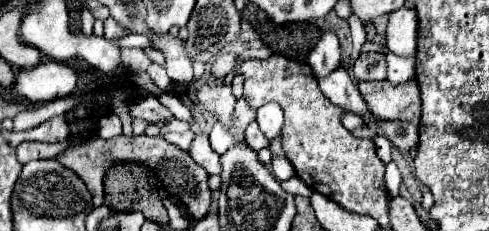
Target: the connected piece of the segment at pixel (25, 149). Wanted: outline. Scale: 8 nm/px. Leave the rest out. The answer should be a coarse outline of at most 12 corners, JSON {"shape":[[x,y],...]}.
{"shape":[[75,140],[57,144],[23,142],[17,148],[21,164],[55,158]]}

